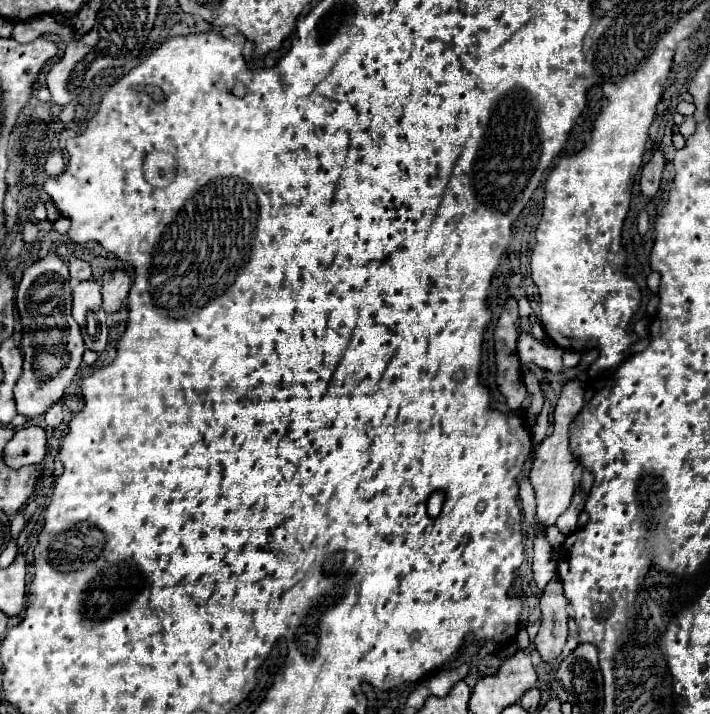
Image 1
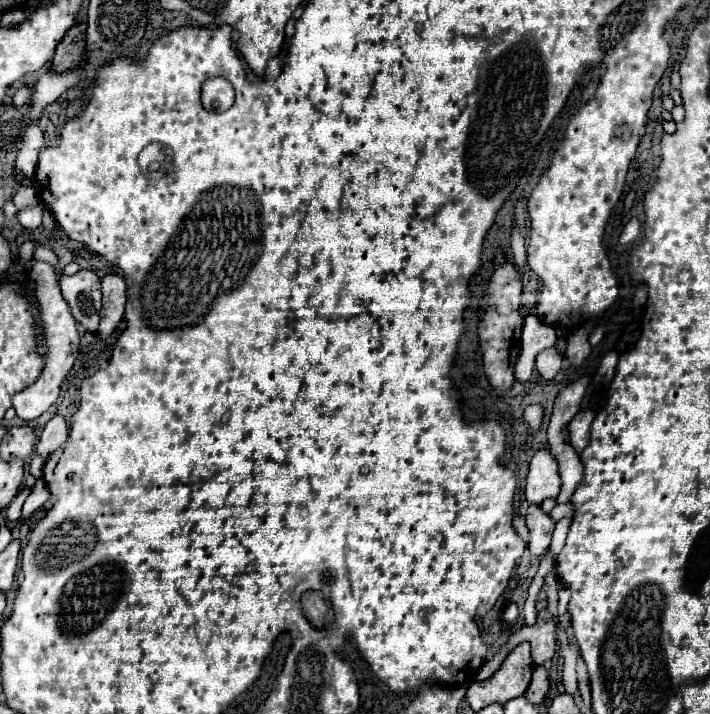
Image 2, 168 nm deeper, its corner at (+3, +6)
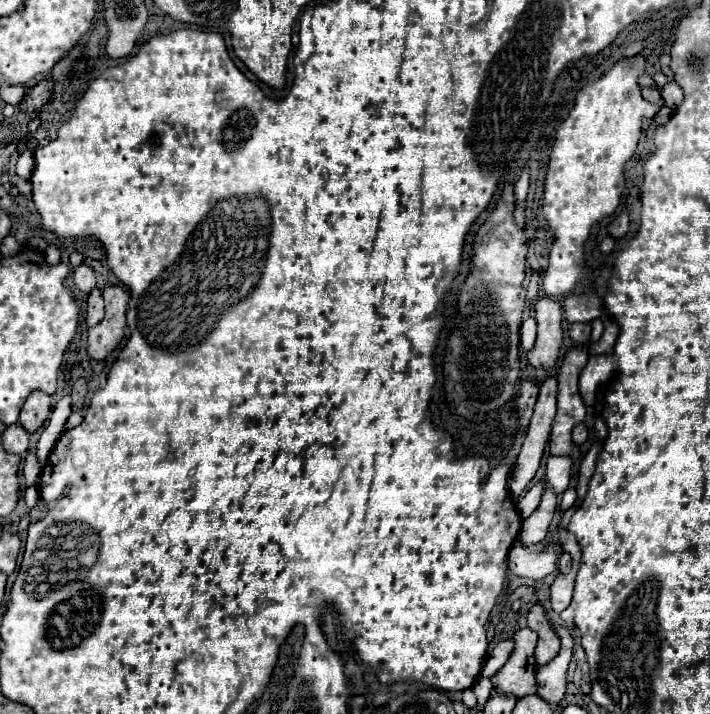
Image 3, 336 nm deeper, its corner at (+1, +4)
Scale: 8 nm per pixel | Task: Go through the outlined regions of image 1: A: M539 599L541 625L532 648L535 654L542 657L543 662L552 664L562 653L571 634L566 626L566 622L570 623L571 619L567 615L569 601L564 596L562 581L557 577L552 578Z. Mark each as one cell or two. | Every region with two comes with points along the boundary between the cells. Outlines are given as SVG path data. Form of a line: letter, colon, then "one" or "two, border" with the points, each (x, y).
A: one

